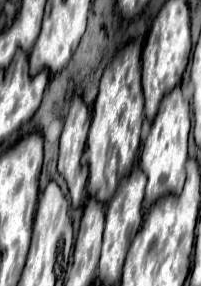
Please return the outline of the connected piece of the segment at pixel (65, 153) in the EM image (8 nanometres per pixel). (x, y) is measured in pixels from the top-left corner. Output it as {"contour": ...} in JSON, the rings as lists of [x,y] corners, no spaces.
{"contour":[[[71,97],[69,111],[63,123],[63,133],[59,141],[59,173],[69,183],[73,205],[83,203],[85,181],[81,179],[81,159],[87,145],[87,133],[91,125],[89,107],[81,97]]]}

